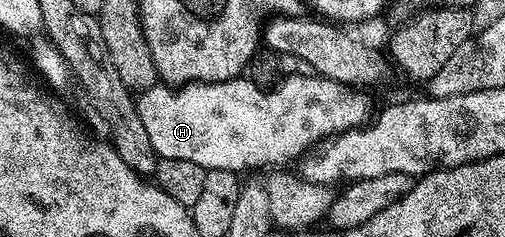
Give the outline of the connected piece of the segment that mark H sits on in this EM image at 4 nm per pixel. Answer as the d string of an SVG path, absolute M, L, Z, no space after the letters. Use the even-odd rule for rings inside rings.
M311 74L288 76L267 88L249 78L181 86L156 82L137 97L136 103L140 122L144 122L144 130L148 130L148 138L152 138L154 151L161 159L188 158L188 162L196 162L207 170L228 170L242 174L245 168L262 168L265 164L289 165L286 164L289 160L296 160L323 140L353 128L361 128L372 116L370 100L362 92L365 91Z

